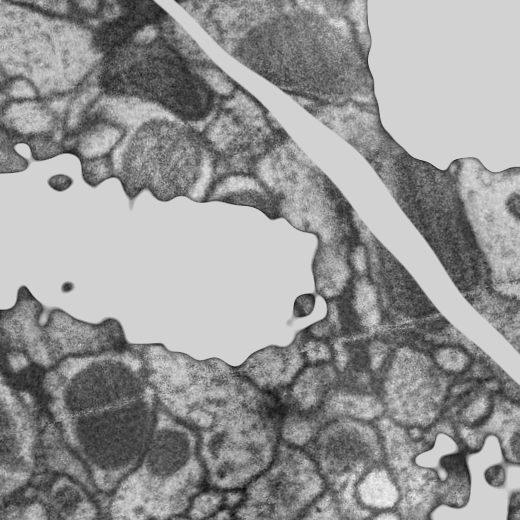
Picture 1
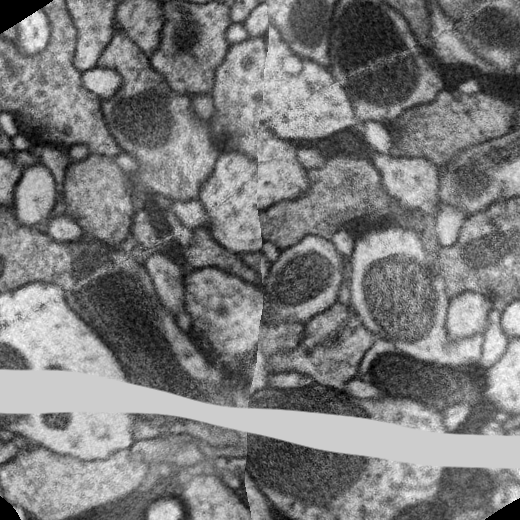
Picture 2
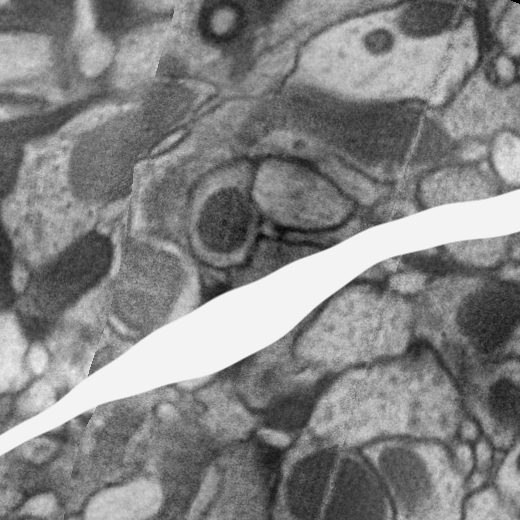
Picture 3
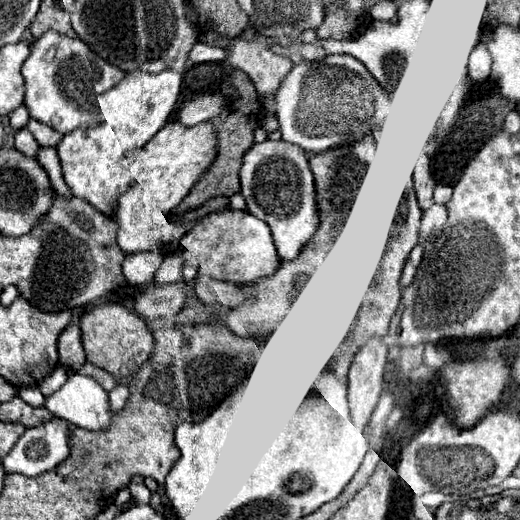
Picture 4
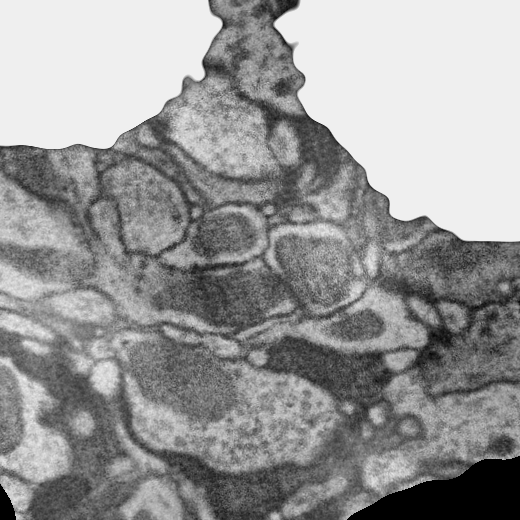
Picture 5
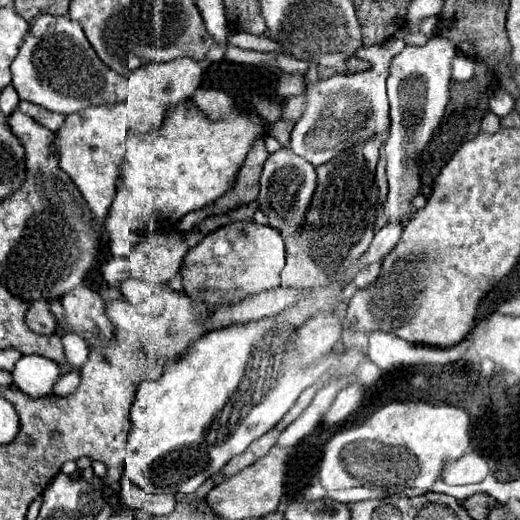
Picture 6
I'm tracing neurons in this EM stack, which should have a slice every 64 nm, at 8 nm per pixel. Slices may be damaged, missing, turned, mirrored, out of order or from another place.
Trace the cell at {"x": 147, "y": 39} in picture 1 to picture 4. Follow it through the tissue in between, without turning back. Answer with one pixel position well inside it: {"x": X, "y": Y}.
{"x": 513, "y": 122}

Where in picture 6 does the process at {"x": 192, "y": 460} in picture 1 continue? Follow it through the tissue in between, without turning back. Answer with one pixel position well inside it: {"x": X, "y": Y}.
{"x": 57, "y": 70}

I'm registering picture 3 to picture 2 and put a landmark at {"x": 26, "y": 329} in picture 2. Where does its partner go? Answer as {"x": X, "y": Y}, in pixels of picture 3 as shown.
{"x": 432, "y": 55}

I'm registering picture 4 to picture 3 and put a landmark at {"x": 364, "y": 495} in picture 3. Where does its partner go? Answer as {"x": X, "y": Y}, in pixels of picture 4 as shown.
{"x": 106, "y": 33}

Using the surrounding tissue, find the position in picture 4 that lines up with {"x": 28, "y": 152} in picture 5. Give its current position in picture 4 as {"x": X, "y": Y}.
{"x": 181, "y": 391}

